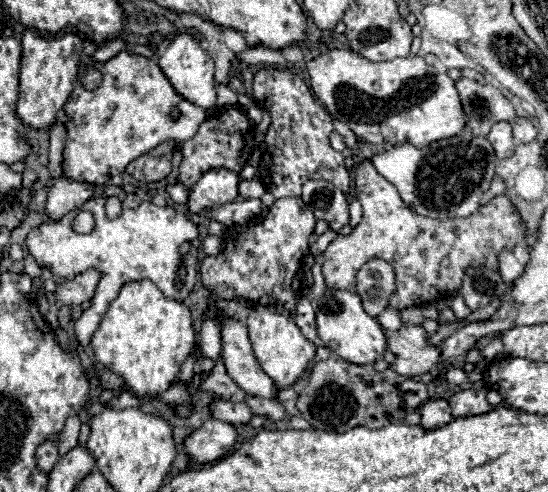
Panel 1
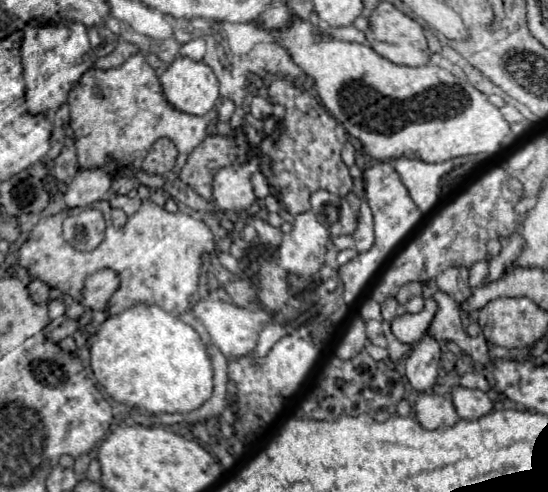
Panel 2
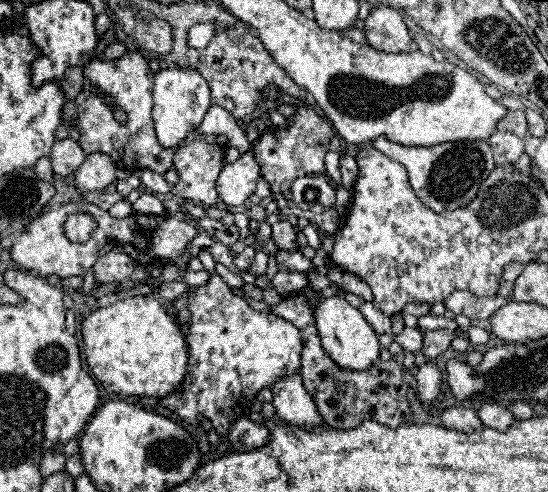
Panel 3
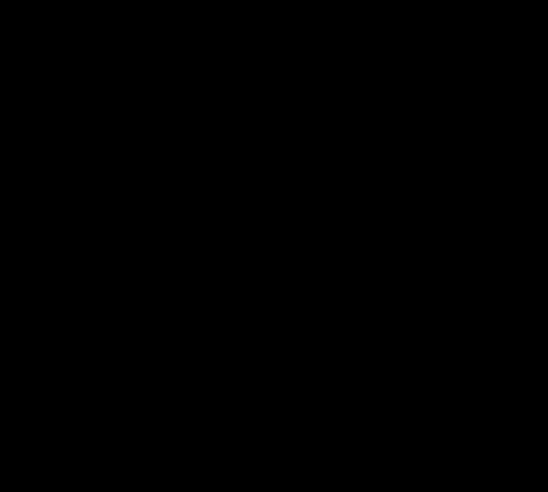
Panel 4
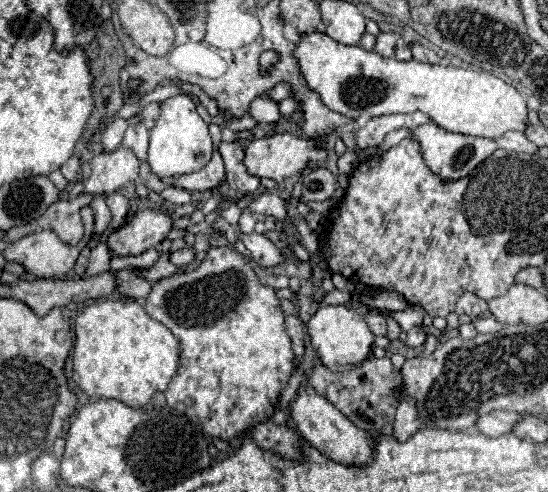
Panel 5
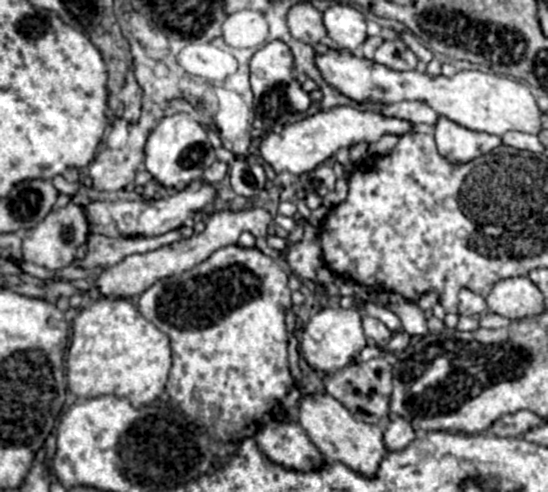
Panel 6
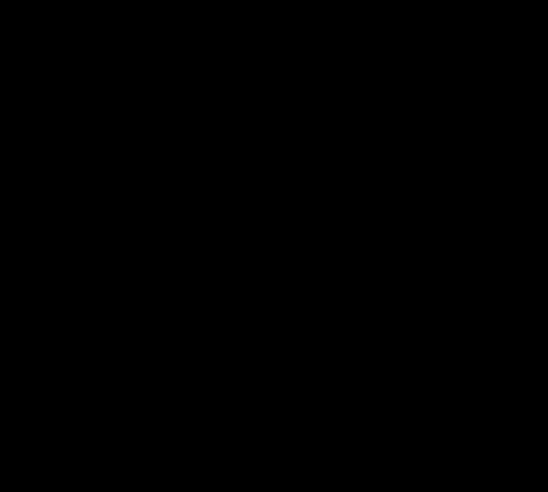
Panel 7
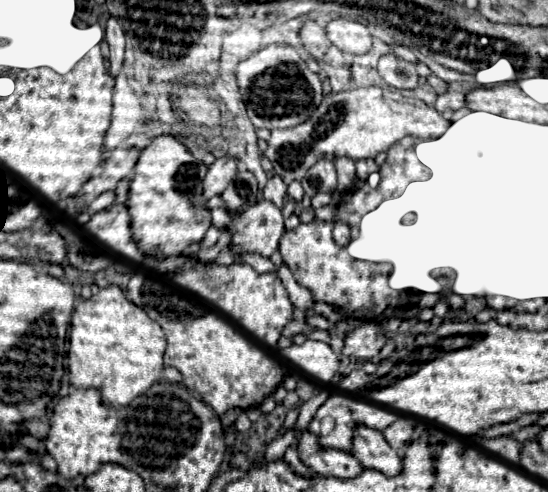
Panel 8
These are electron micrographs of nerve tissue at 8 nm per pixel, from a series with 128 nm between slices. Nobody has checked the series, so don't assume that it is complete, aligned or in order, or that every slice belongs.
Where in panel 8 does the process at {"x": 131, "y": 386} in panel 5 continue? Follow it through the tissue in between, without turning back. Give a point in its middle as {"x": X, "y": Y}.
{"x": 115, "y": 347}

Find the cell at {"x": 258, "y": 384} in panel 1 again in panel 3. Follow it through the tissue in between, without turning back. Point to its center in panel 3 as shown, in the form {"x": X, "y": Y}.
{"x": 292, "y": 403}

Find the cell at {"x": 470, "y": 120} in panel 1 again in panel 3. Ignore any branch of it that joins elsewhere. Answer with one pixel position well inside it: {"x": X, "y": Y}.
{"x": 516, "y": 122}

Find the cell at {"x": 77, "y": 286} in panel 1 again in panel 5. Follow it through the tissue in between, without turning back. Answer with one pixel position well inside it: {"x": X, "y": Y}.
{"x": 144, "y": 230}

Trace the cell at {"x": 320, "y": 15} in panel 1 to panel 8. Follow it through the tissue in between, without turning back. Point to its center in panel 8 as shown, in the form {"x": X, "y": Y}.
{"x": 353, "y": 38}

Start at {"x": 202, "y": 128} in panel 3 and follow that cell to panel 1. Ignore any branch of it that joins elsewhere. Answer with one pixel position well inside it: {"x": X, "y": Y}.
{"x": 110, "y": 128}

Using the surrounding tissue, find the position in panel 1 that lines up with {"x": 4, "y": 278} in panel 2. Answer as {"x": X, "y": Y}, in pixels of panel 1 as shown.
{"x": 6, "y": 263}

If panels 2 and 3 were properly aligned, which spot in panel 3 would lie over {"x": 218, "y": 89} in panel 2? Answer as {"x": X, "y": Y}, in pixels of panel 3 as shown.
{"x": 212, "y": 87}

